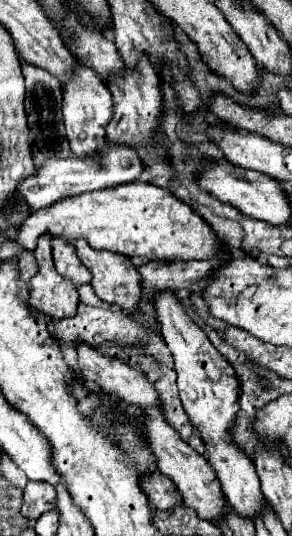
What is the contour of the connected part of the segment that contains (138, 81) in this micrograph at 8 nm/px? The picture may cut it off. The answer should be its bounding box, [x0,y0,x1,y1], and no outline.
[106,55,162,147]

